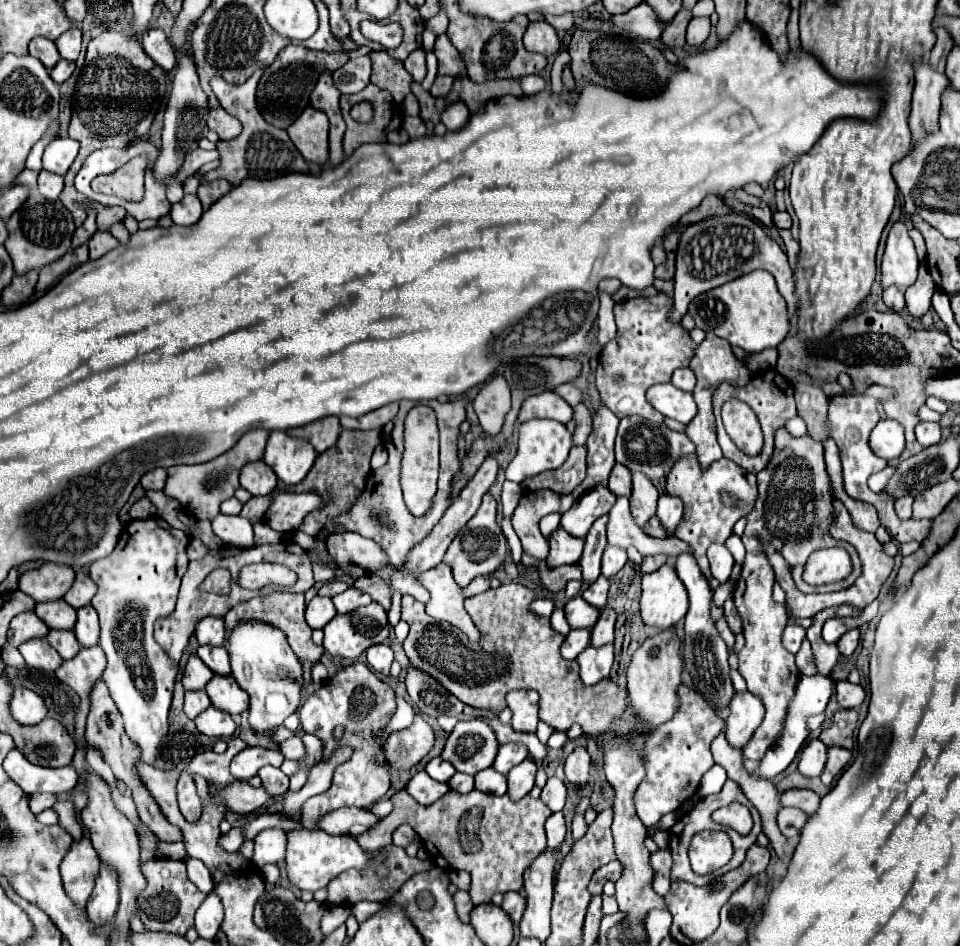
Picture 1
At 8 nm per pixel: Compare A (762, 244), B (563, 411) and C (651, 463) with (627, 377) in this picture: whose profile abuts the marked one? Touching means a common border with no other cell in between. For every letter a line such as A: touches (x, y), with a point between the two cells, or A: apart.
A: touches (671, 309)
B: apart
C: touches (643, 418)

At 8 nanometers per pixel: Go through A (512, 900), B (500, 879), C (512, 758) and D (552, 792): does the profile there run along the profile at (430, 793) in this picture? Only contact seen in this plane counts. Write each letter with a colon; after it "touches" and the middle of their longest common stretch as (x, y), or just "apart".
A: apart
B: touches (425, 804)
C: apart
D: apart

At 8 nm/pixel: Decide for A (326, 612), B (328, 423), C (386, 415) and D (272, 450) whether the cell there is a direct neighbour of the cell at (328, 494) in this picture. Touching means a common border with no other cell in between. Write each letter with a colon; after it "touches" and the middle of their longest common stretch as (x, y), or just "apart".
A: apart
B: touches (334, 444)
C: touches (362, 429)
D: touches (307, 473)

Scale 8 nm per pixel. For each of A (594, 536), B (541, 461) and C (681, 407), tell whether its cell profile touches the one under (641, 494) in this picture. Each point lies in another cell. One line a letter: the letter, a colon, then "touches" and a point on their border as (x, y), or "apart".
A: apart
B: apart
C: apart

